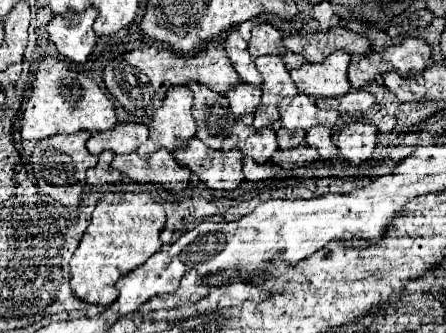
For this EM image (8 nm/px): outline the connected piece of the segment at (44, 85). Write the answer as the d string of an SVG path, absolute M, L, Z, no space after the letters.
M42 55L38 61L38 71L34 75L30 95L24 101L20 123L20 137L38 141L56 133L92 133L112 129L116 125L116 113L112 101L104 95L100 85L90 75L76 71L70 61Z

